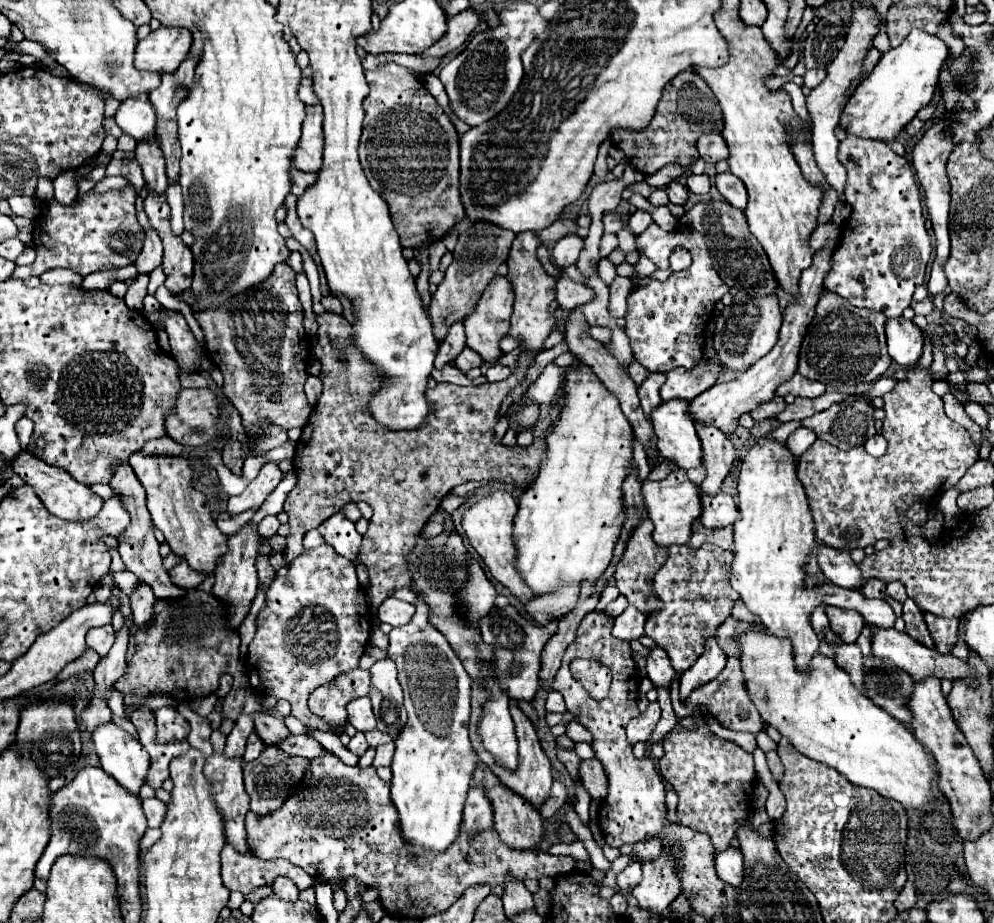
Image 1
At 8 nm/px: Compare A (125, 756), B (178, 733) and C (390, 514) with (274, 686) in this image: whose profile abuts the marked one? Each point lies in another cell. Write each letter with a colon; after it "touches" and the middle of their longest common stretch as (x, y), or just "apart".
A: apart
B: apart
C: touches (368, 599)

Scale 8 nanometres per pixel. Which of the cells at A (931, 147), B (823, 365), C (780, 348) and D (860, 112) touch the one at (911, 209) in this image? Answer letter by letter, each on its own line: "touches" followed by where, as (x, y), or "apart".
A: touches (914, 174)
B: touches (856, 305)
C: touches (829, 268)
D: touches (868, 138)

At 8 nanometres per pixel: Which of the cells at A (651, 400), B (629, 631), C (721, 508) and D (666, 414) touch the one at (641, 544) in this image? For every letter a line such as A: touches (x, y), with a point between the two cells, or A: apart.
A: apart
B: touches (638, 609)
C: apart
D: apart

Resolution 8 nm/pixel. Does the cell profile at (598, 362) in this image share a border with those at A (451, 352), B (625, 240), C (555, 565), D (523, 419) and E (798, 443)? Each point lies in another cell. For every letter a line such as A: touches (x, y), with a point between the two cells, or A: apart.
A: apart
B: apart
C: touches (615, 397)
D: apart
E: apart

